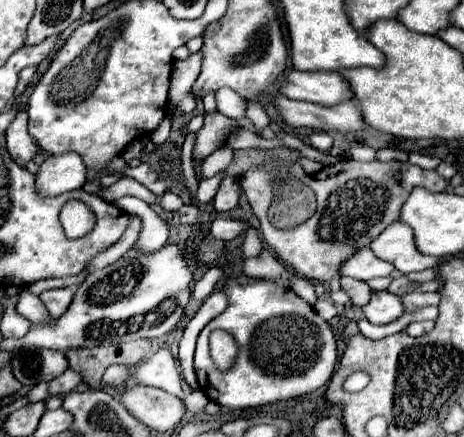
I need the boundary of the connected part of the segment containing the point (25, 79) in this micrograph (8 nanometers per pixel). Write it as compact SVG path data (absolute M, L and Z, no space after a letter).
M32 66L32 68L26 68L26 70L20 74L20 82L18 82L16 94L22 94L22 92L26 92L26 88L32 84L32 80L34 80L36 72L38 72L38 66Z

